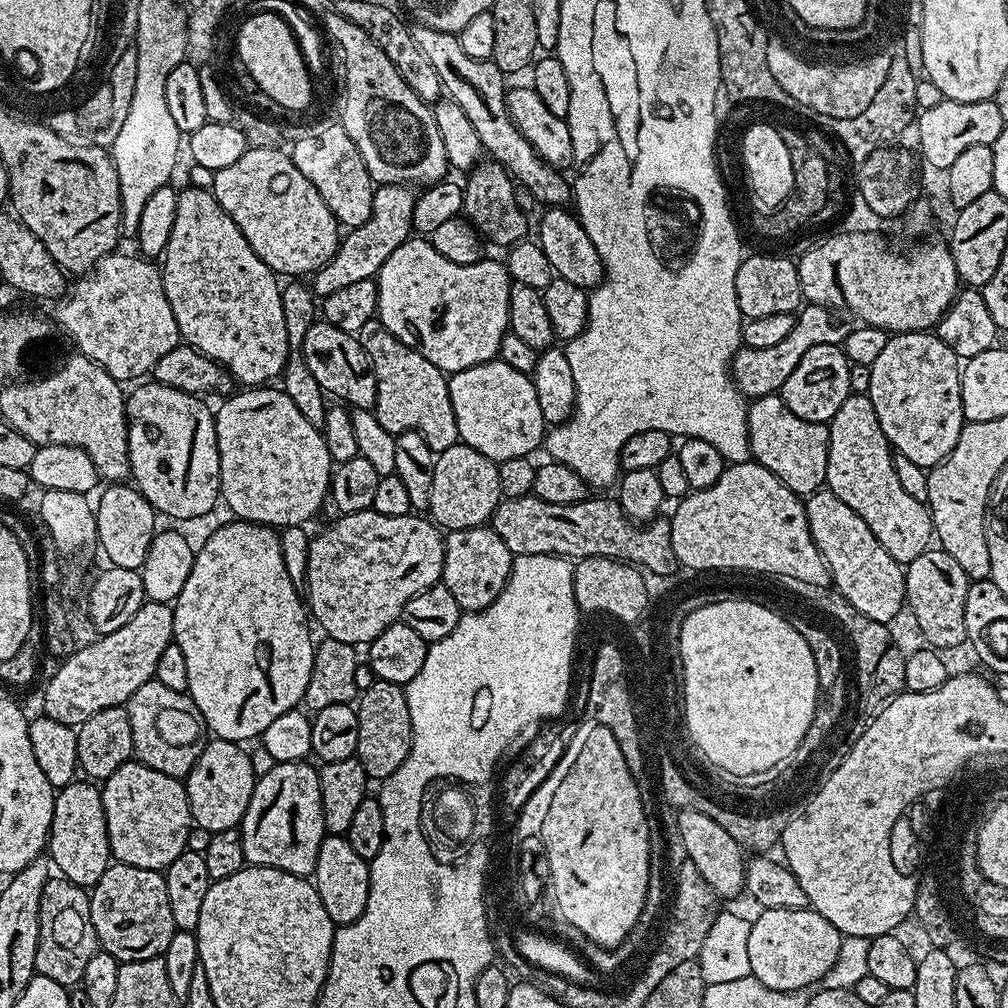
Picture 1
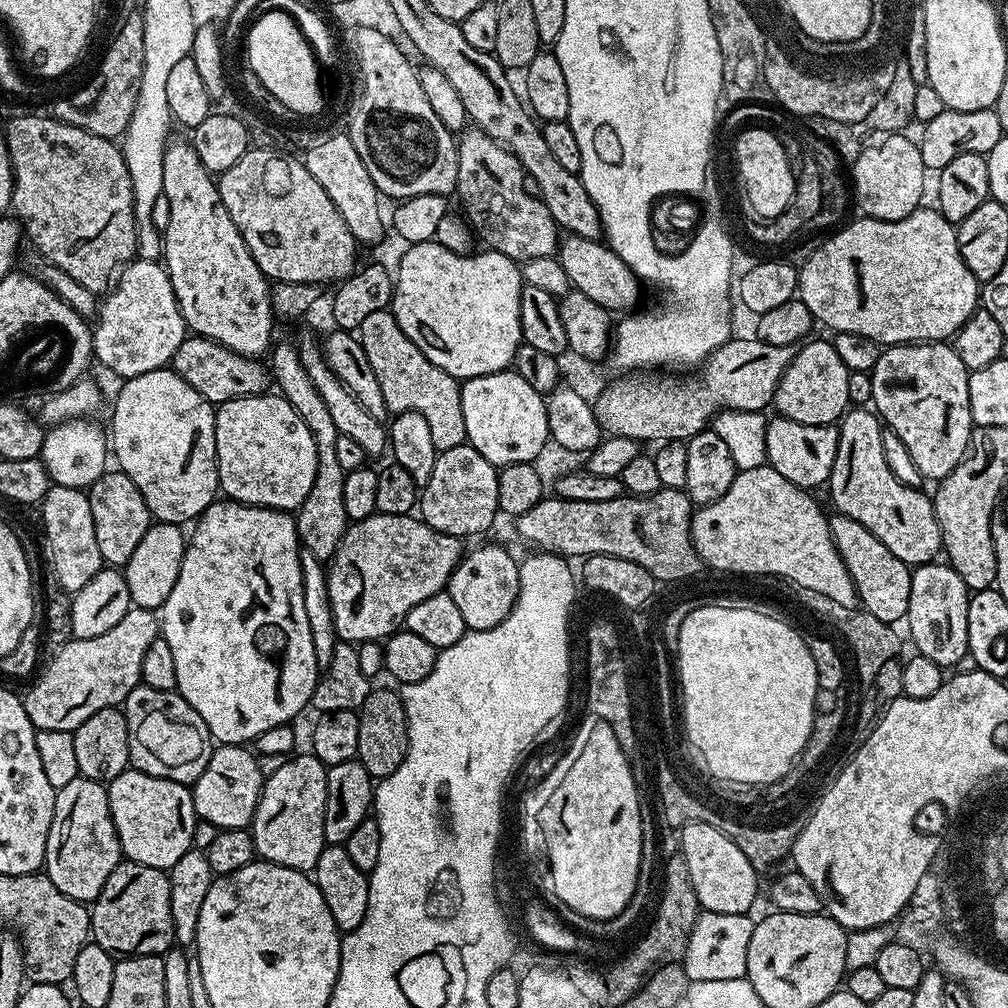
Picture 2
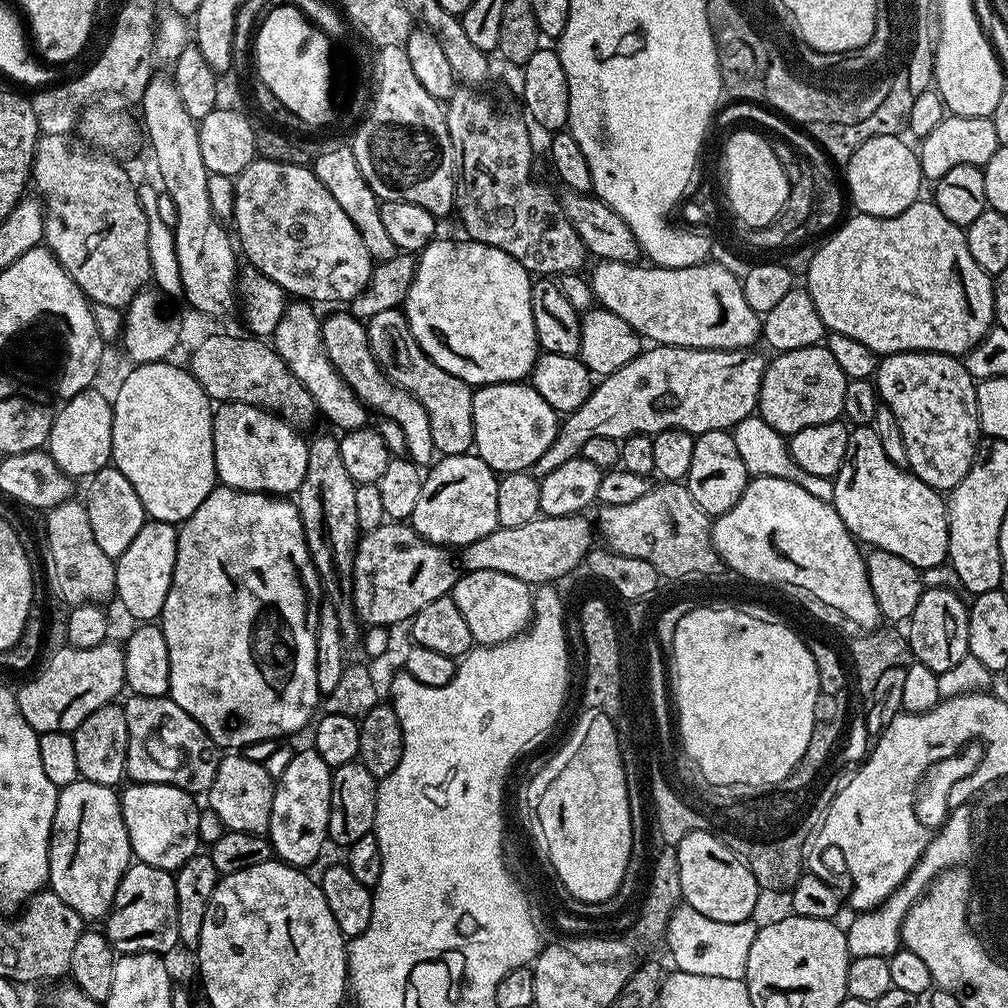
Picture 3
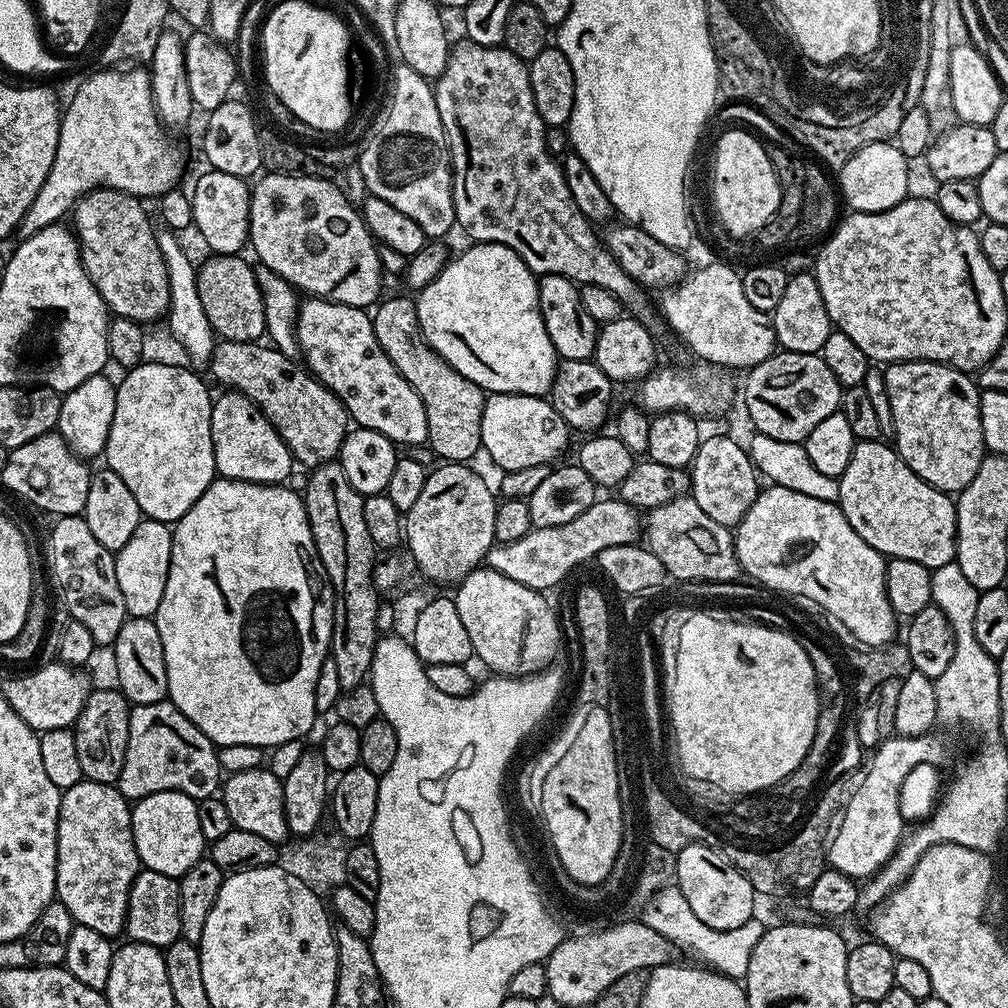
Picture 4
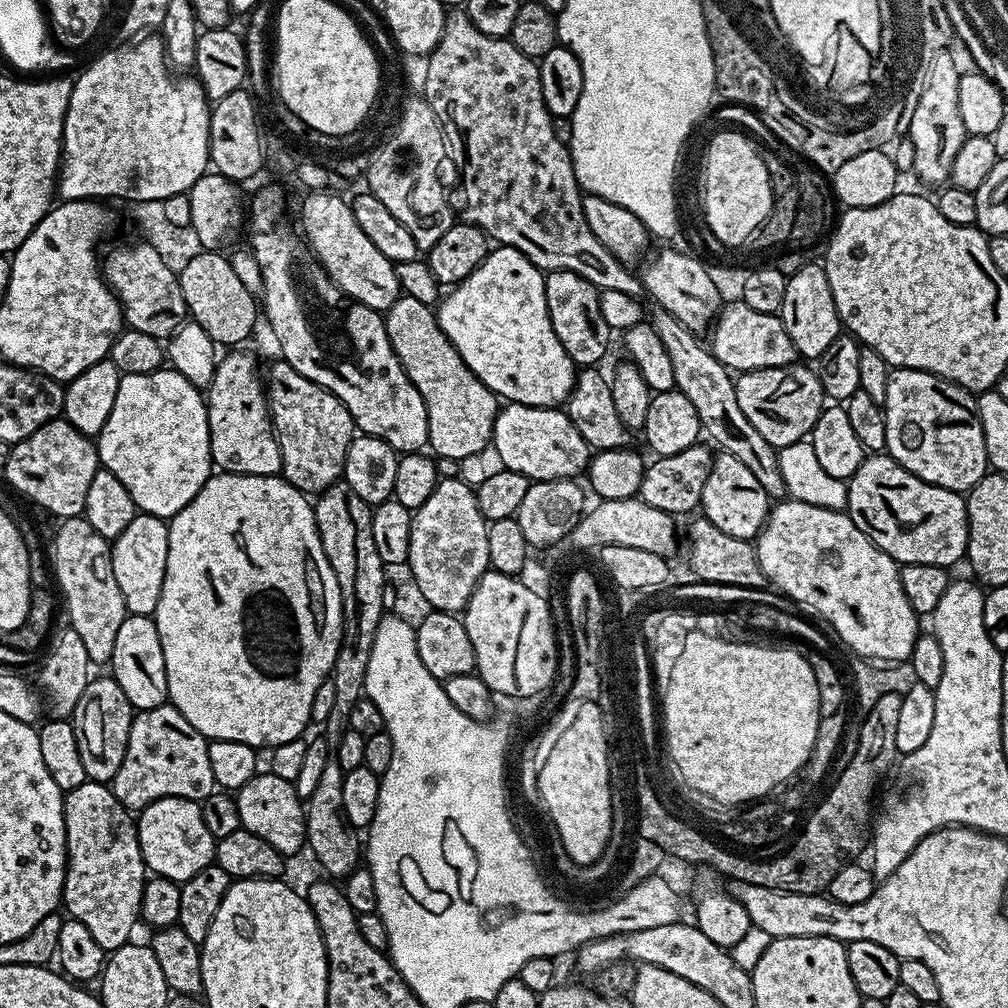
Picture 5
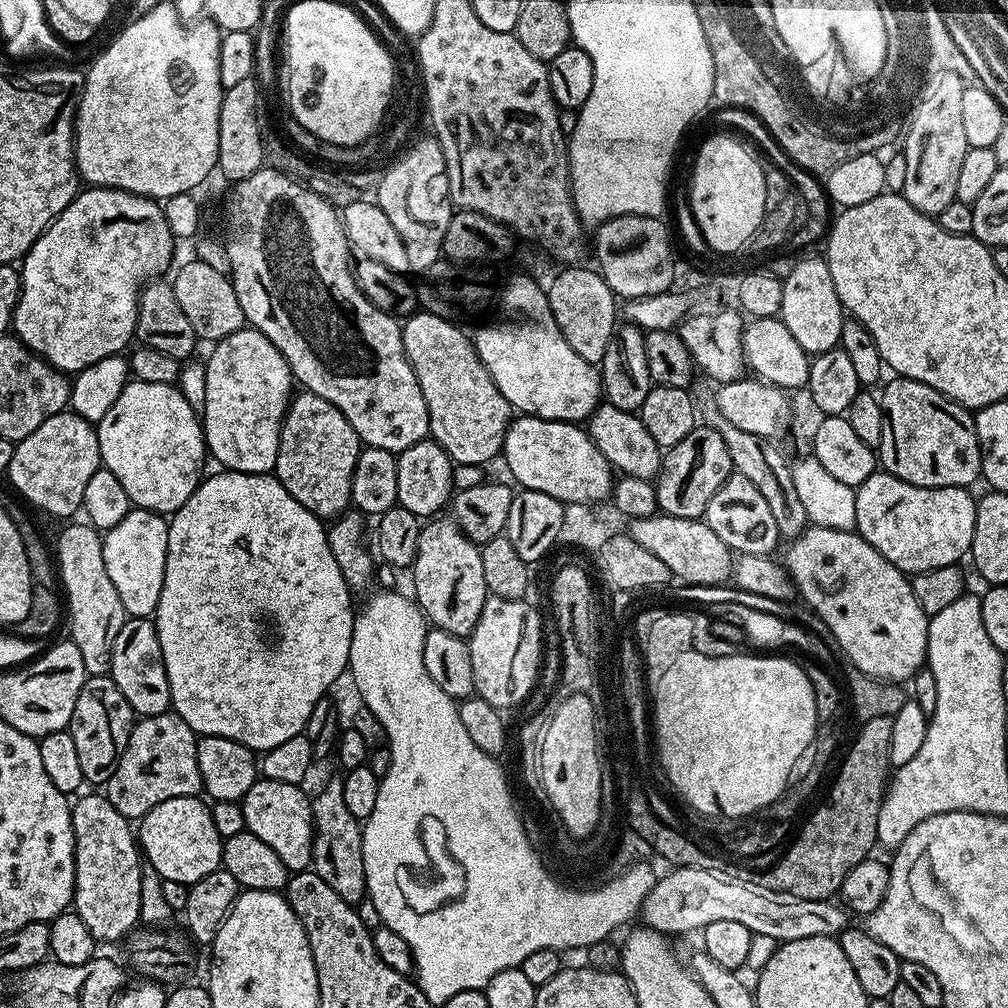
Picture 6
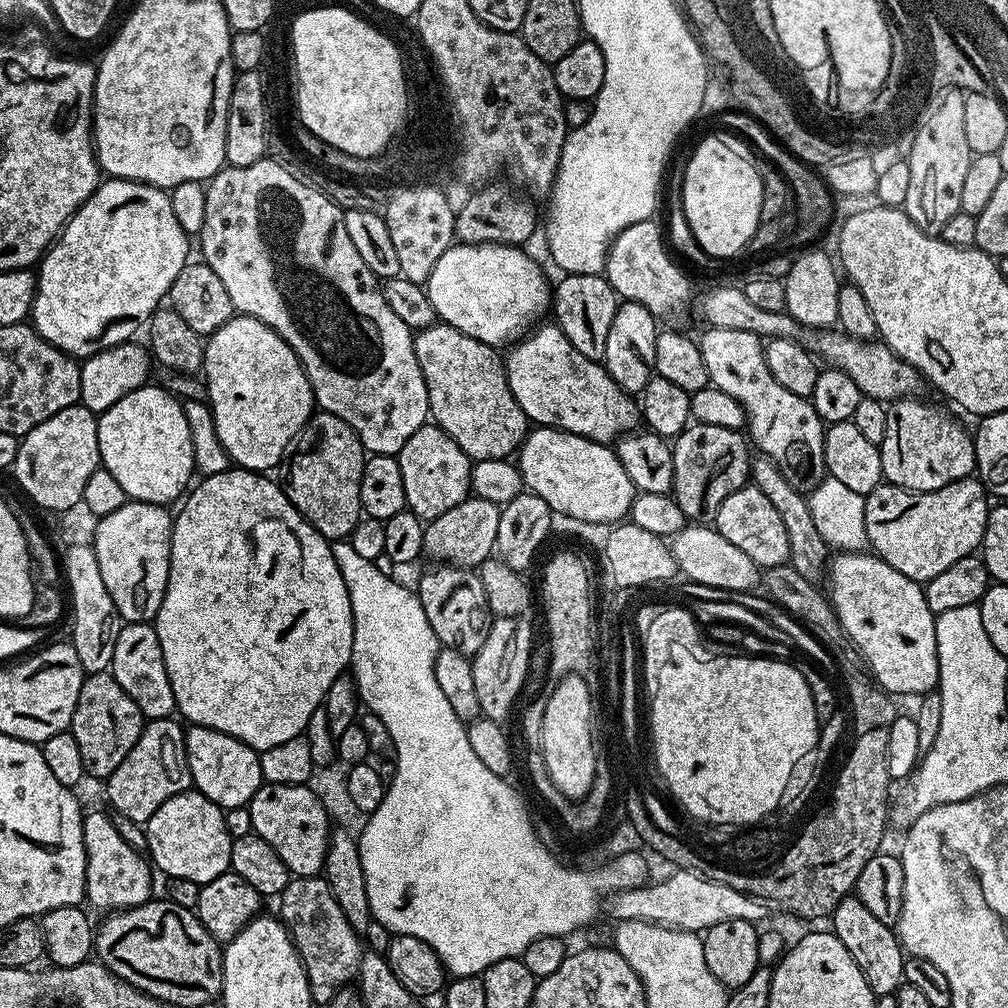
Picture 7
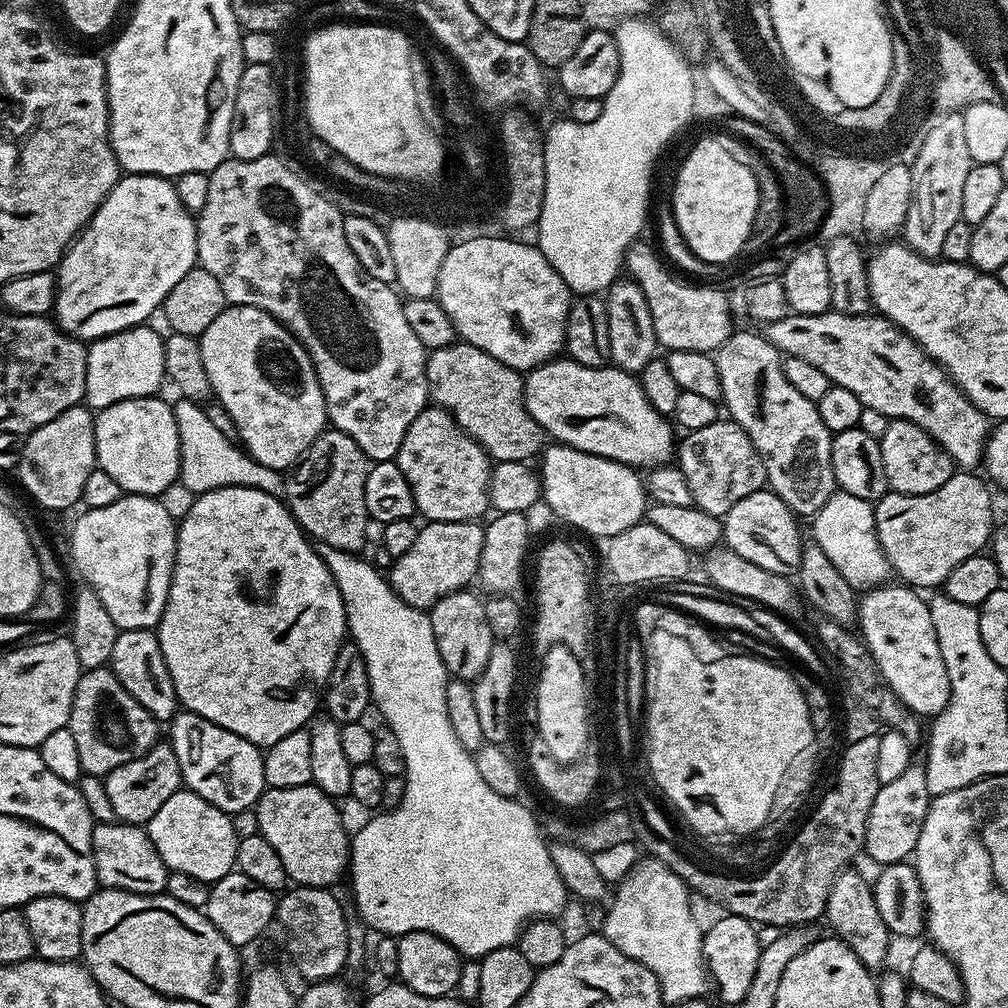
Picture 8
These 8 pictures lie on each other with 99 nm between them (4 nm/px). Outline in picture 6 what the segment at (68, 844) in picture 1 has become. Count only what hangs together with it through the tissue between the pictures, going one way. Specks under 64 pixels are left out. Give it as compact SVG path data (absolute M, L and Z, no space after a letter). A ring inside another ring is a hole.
M107 795L83 796L71 805L76 839L76 889L72 904L76 916L86 922L86 930L90 930L94 939L101 945L112 944L124 935L127 937L141 923L142 852L133 825L127 816L114 810Z

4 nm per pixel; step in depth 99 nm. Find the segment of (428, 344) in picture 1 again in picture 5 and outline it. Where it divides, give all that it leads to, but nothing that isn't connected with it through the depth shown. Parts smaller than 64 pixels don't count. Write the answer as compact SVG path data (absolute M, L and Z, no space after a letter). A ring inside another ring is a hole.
M496 246L465 280L449 291L452 293L445 300L443 297L439 301L435 314L454 350L462 354L462 362L466 362L466 366L470 366L470 370L474 370L478 379L497 397L513 404L560 408L576 385L578 368L570 354L566 354L562 342L558 342L558 334L554 334L546 306L544 278L545 273L537 264L530 262L526 254L516 248Z

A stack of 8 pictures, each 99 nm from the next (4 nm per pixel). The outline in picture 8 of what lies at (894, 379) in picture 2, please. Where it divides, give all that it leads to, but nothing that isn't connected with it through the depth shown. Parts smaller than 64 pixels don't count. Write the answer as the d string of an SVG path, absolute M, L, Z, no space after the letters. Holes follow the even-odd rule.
M889 419L886 432L879 438L882 450L882 466L886 466L886 478L891 491L902 494L930 494L952 477L952 459L941 450L935 438L909 420Z

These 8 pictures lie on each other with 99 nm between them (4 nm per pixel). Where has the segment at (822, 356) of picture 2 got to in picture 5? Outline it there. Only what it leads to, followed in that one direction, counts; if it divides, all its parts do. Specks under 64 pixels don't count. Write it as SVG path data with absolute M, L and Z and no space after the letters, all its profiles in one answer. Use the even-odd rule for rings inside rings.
M793 362L786 366L777 368L763 368L753 372L741 372L735 377L736 393L738 394L738 406L742 406L742 414L750 418L750 426L766 438L772 447L777 450L787 450L791 444L799 444L811 433L812 427L818 422L820 413L826 407L826 397L820 379L811 367L800 364L804 362Z

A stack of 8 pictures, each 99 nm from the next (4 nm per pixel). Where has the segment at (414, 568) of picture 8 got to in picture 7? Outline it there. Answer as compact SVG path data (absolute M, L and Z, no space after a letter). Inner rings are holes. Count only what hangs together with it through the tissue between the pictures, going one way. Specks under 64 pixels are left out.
M469 495L468 499L458 502L458 506L454 506L451 510L446 510L446 514L438 514L438 518L427 521L424 529L424 552L430 559L436 560L432 562L439 562L444 566L455 566L457 568L467 568L469 570L479 569L482 562L486 562L493 553L496 552L496 539L498 538L498 518L500 517L501 505L495 504L494 502L486 502L486 498L478 498L477 496Z

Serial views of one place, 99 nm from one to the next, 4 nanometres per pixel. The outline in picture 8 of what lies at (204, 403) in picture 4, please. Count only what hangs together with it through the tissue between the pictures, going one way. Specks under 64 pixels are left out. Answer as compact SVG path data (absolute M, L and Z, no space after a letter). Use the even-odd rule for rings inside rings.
M159 395L143 396L119 400L114 406L106 406L95 413L96 425L94 438L96 439L96 462L98 467L125 493L134 496L163 497L164 491L180 479L180 439L178 438L178 422L173 405L160 400Z

